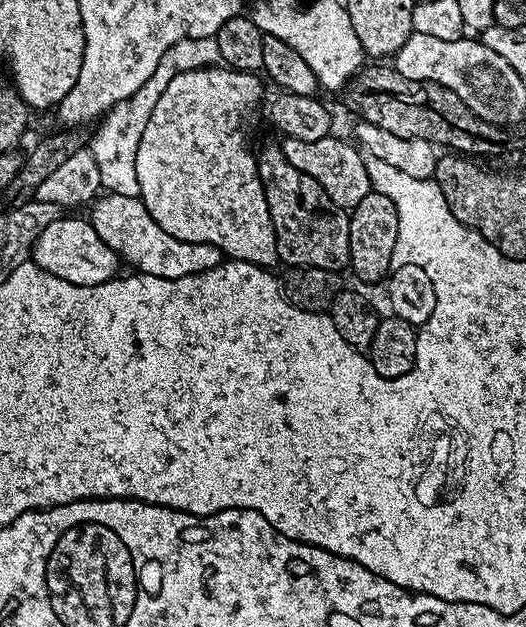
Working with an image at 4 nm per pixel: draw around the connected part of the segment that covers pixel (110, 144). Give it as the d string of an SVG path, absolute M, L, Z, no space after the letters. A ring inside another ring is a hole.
M200 37L199 39L183 39L171 46L159 59L159 67L151 74L151 79L135 91L126 101L109 110L100 118L97 130L93 133L93 142L87 145L99 167L99 179L102 190L110 194L133 196L140 198L139 179L135 175L135 155L139 151L139 139L143 139L143 127L147 127L147 119L151 119L151 111L155 103L159 103L159 95L167 91L167 83L175 79L175 75L186 73L192 69L213 67L221 61L219 43L216 37Z

